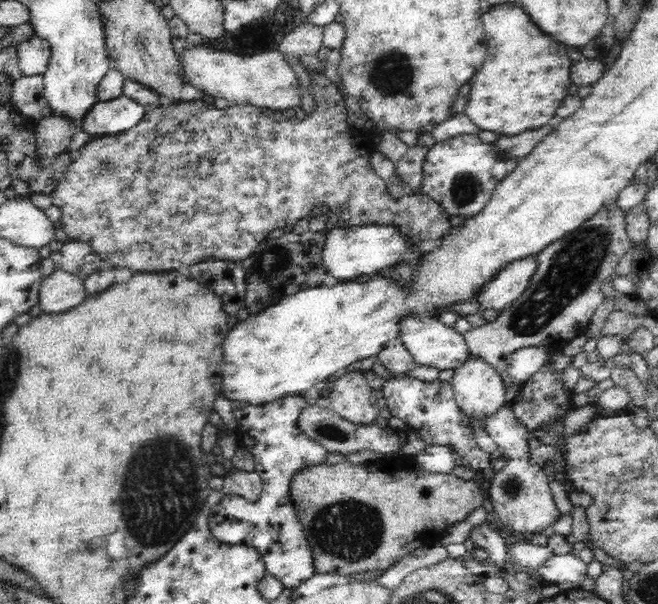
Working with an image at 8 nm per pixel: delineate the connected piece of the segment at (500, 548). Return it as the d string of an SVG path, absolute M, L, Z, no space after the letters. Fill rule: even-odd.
M488 523L480 524L470 530L469 537L474 547L478 546L488 553L490 562L493 562L499 569L508 568L506 555L508 545L497 528Z

